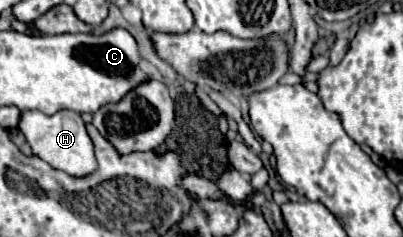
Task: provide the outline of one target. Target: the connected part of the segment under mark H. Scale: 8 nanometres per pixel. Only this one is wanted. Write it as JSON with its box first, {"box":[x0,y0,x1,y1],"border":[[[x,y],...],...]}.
{"box":[20,110,96,176],"border":[[[60,110],[52,116],[44,114],[44,112],[22,112],[20,118],[20,130],[24,132],[28,144],[32,146],[32,152],[40,158],[44,158],[52,168],[64,170],[68,174],[74,176],[84,176],[84,174],[92,174],[92,170],[96,170],[96,158],[94,158],[94,146],[92,140],[86,132],[86,126],[80,118],[78,112],[74,110]]]}

